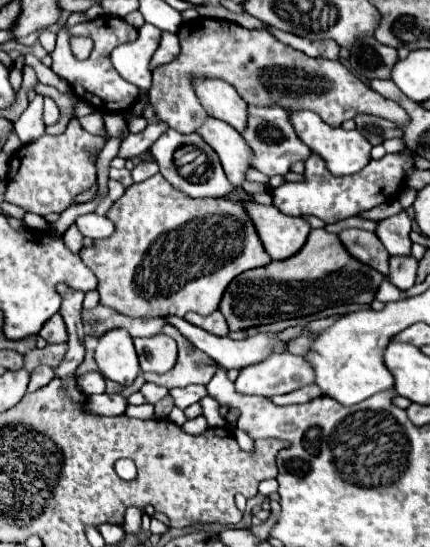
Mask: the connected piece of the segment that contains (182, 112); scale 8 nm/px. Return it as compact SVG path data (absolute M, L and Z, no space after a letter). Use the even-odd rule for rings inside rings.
M199 17L183 23L177 37L181 43L181 53L171 63L165 63L153 71L153 87L149 89L149 99L155 105L157 117L175 131L193 133L201 127L201 121L209 119L193 91L193 79L201 77L225 79L249 105L277 105L289 113L309 109L319 113L321 119L333 127L353 119L357 113L377 115L397 125L407 121L405 111L397 103L381 99L381 95L357 79L339 61L309 57L277 41L265 27L245 29L233 21Z

